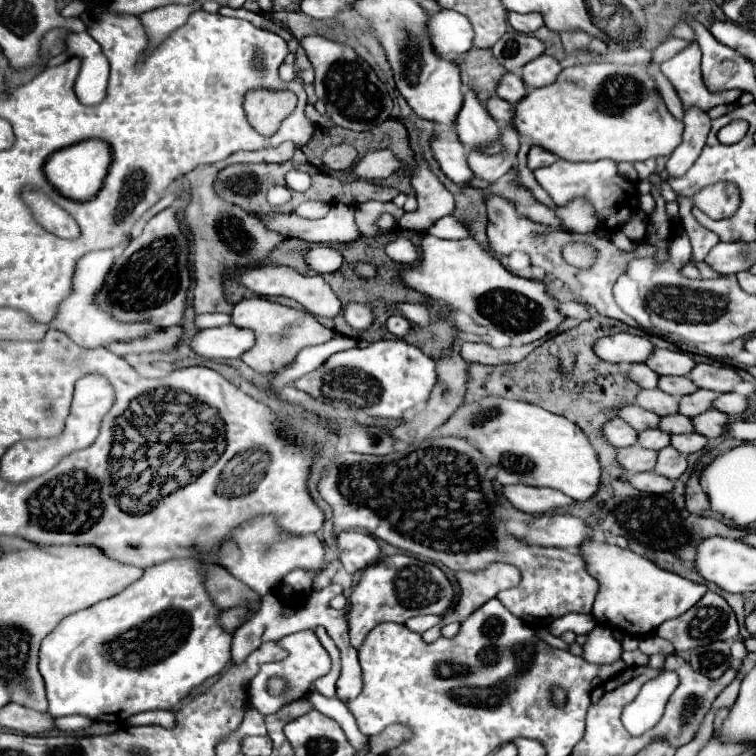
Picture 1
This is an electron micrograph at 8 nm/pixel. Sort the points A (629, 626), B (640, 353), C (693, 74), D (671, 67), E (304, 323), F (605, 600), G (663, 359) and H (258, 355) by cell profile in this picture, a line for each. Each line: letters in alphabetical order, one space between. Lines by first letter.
A F
B
C D
E H
G

